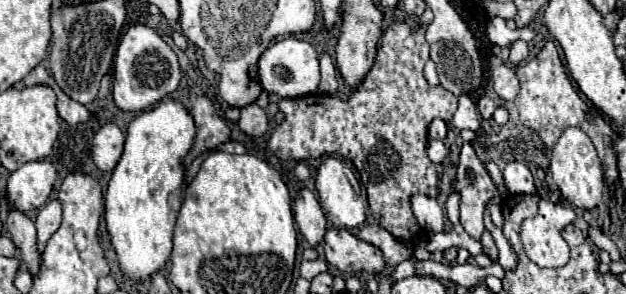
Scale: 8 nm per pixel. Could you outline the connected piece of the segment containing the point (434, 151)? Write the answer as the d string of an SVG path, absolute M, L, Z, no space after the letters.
M429 140L427 155L433 163L443 163L449 155L449 149L440 140Z

